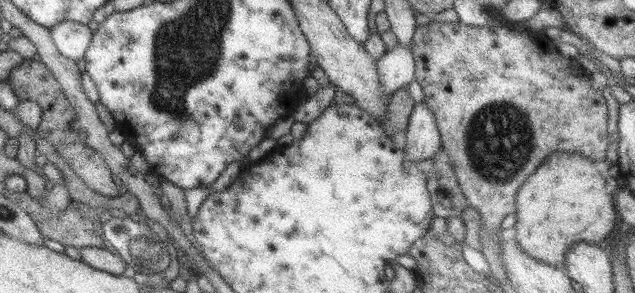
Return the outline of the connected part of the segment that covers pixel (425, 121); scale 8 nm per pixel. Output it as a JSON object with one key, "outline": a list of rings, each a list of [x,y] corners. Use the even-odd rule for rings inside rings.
{"outline":[[[423,103],[414,106],[410,112],[402,148],[408,160],[415,164],[433,159],[441,148],[440,135],[434,115]]]}

